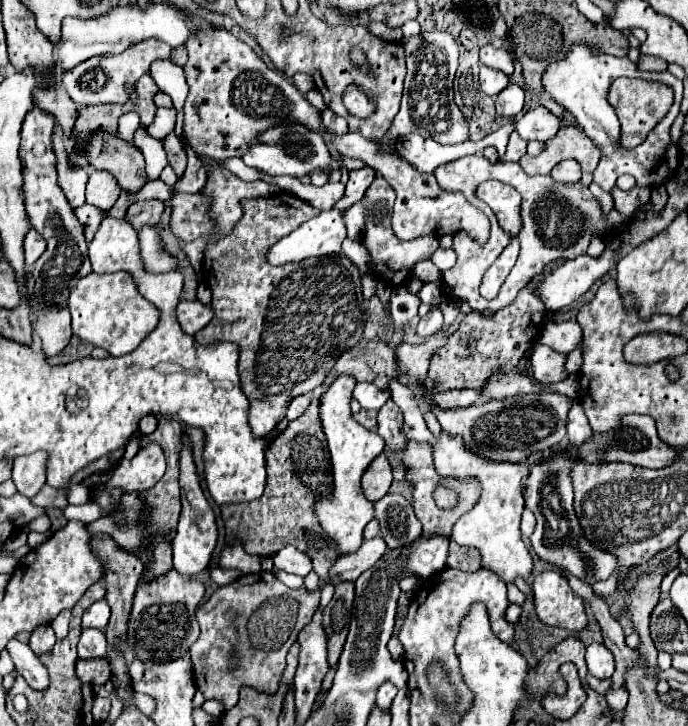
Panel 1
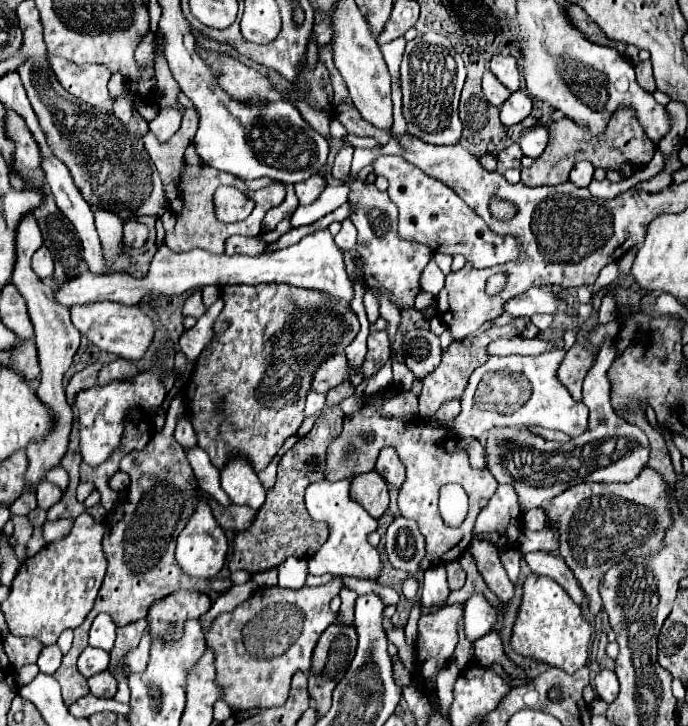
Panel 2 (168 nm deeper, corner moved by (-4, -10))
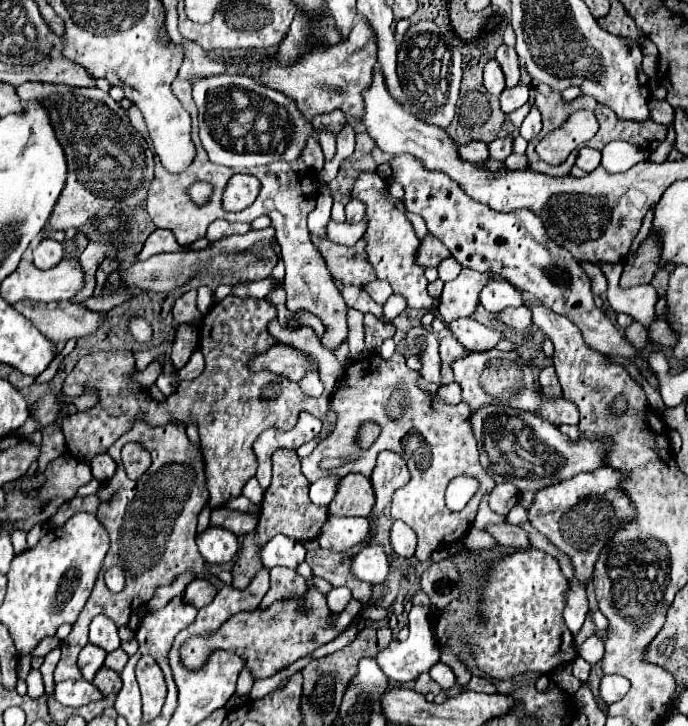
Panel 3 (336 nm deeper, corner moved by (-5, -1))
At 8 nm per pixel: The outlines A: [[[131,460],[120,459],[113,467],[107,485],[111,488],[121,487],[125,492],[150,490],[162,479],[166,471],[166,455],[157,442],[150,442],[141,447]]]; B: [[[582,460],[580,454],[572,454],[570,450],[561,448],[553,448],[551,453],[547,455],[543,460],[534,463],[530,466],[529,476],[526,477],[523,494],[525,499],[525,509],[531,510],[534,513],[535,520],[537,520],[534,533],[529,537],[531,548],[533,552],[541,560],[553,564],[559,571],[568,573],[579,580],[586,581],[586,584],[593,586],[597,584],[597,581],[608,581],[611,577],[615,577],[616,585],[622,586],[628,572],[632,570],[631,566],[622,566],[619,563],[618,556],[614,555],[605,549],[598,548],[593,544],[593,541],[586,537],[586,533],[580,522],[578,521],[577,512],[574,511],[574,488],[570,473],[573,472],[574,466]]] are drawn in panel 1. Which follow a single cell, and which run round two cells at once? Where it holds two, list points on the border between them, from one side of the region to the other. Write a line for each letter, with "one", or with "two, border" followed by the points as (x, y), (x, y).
A: one
B: one

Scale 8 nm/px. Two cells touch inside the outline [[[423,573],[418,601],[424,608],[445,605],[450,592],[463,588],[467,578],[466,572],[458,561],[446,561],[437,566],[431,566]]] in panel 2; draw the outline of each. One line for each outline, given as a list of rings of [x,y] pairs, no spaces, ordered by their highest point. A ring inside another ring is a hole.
[[[446,561],[447,584],[449,592],[456,592],[465,586],[466,572],[463,570],[460,562]]]
[[[445,563],[431,566],[423,573],[418,600],[421,602],[421,607],[434,608],[445,605],[446,598],[450,595]]]

